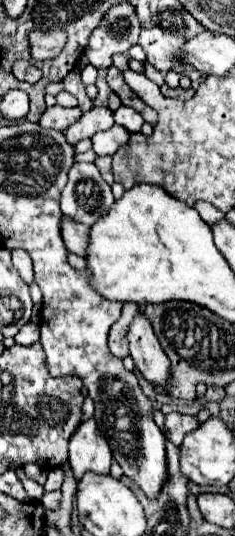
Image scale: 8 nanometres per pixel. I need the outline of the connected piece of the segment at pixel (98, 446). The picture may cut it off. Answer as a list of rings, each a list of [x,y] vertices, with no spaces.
[[[93,418],[83,422],[79,430],[75,430],[75,434],[71,436],[69,466],[77,482],[83,478],[85,472],[109,474],[111,448],[107,446],[107,440],[103,440],[103,434],[99,434]]]

